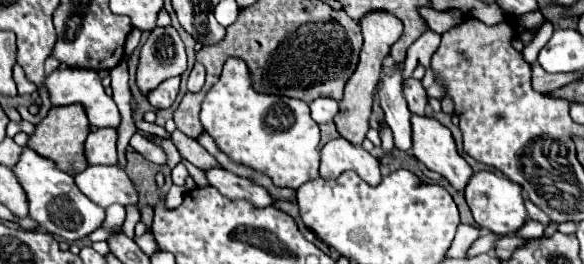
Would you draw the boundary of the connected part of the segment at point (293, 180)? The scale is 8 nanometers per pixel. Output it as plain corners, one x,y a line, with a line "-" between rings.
239,58
225,62
219,82
207,92
201,122
231,160
267,174
279,188
299,188
319,178
319,126
311,120
309,106
285,96
257,94
251,88
249,70

